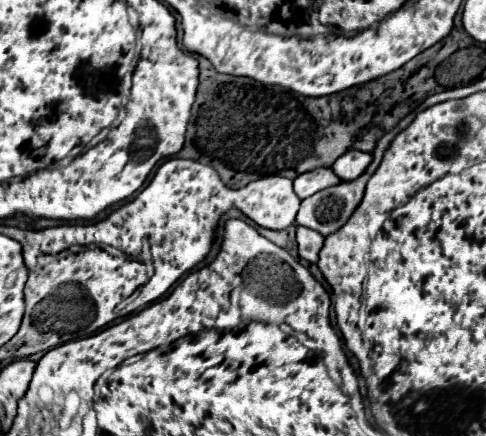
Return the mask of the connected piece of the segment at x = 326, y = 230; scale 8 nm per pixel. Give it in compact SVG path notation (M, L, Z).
M374 160L360 178L352 182L340 182L338 186L320 190L310 198L302 200L300 210L296 214L296 224L316 230L322 236L330 236L332 232L340 230L362 202L366 182L376 168L378 160Z

